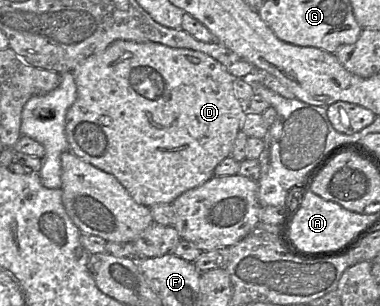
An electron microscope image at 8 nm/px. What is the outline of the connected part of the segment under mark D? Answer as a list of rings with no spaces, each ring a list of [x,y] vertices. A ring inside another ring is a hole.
[[[116,40],[105,50],[85,59],[73,71],[77,98],[66,113],[66,136],[69,151],[81,160],[112,174],[125,187],[133,200],[146,207],[165,203],[172,204],[184,192],[199,187],[214,176],[217,165],[231,156],[235,139],[241,130],[247,112],[247,105],[241,102],[234,91],[234,79],[226,68],[211,56],[192,49],[172,48],[156,42],[138,43],[127,40]]]

